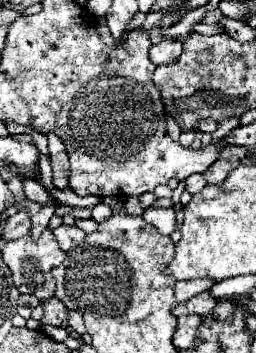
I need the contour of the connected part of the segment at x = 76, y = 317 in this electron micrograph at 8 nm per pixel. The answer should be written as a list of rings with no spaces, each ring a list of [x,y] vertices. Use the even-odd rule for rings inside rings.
[[[69,311],[67,323],[68,326],[74,329],[80,336],[86,333],[82,315],[80,315],[77,311]]]

